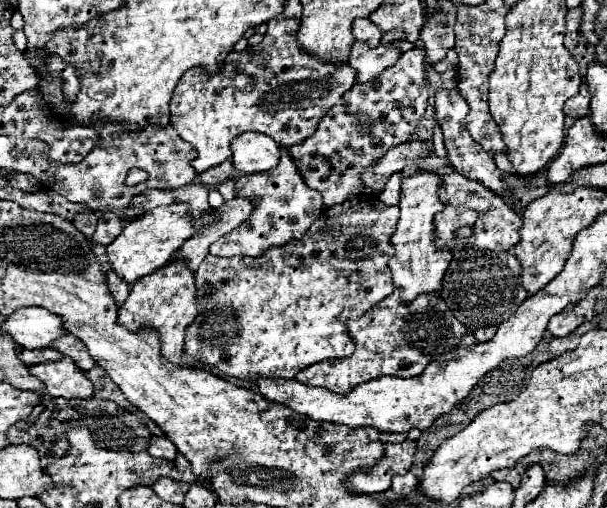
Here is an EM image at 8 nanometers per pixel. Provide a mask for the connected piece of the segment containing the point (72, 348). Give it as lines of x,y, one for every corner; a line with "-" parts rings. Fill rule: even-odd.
73,335
59,337
57,341
53,341
51,347
57,349
61,355
73,359
75,365
77,365
81,371
89,371
89,369
95,365
95,361
89,357
85,345
81,345
81,341
77,341
77,337
73,337

